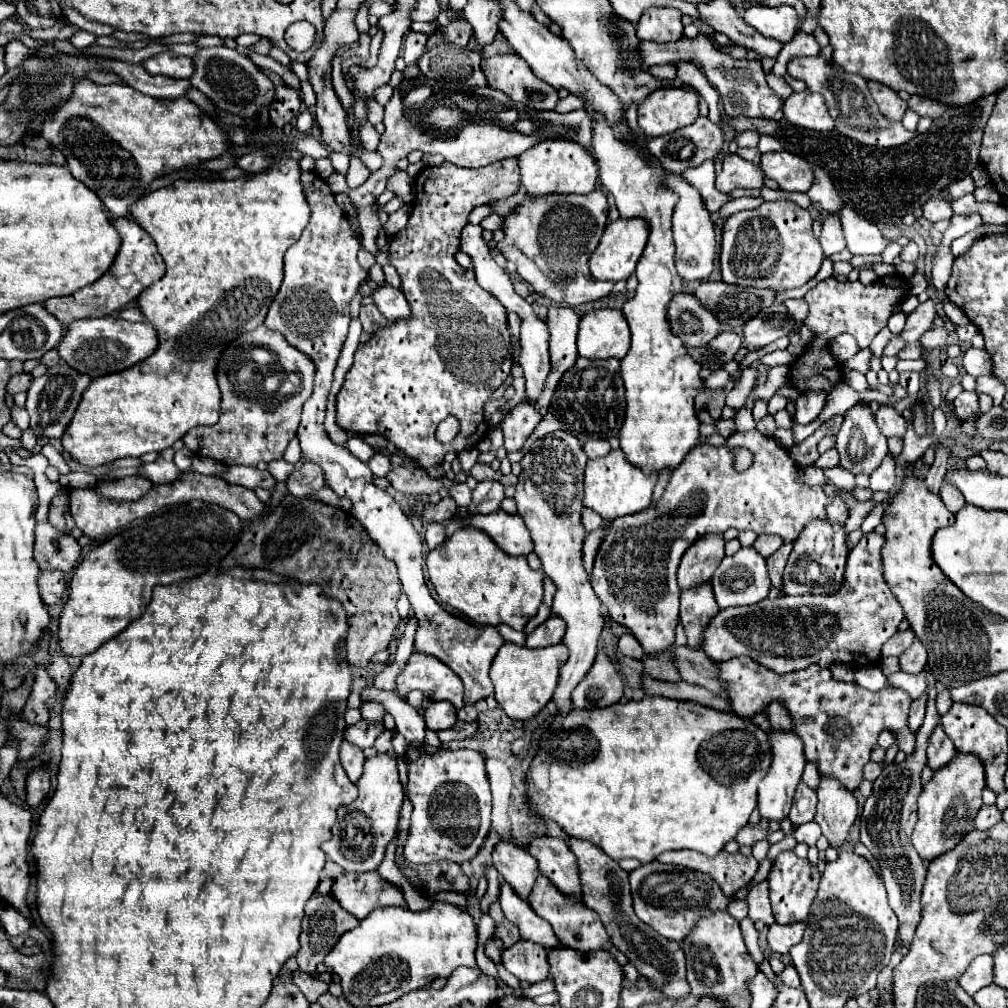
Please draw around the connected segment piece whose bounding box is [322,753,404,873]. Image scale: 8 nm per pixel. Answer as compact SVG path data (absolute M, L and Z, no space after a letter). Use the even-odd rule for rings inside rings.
M382 753L368 759L364 765L364 773L358 781L358 797L350 805L338 809L338 821L334 823L332 829L334 837L322 843L326 857L338 863L344 871L352 873L376 871L384 859L386 845L396 837L402 799L404 793L402 783L398 779L396 759Z

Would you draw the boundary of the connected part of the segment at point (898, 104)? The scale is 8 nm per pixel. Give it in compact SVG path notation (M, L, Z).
M870 81L868 89L870 89L876 105L880 107L880 111L886 117L890 117L892 121L900 121L902 119L904 111L908 109L908 103L904 99L900 99L896 91L892 91L890 87L886 87L886 85L878 83L878 81Z

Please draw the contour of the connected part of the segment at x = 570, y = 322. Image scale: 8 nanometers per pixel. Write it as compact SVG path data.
M560 305L548 307L548 321L546 323L550 329L552 369L550 369L550 375L544 383L540 397L536 399L538 407L548 407L562 373L566 369L570 369L570 365L574 365L574 361L578 357L578 353L576 353L576 333L578 333L576 323L578 321L580 321L580 317L568 307L560 307Z

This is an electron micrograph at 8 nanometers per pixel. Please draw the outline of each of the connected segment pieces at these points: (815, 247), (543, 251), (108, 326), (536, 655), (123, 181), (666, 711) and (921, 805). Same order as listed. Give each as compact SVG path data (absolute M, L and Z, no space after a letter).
M780 199L762 203L750 211L738 211L728 217L722 237L722 281L744 287L764 287L774 291L796 289L808 283L824 259L822 247L812 233L814 217L794 201Z
M600 189L586 195L526 195L516 211L504 217L504 239L496 243L496 249L508 261L516 263L518 273L528 269L534 273L534 277L522 279L530 283L542 297L570 307L582 305L606 297L614 287L612 281L594 281L588 269L590 253L598 247L606 221L608 201Z
M102 317L102 319L86 319L74 321L68 327L66 337L60 341L58 351L60 359L78 369L80 373L90 373L92 379L110 375L114 371L124 371L138 361L148 359L158 347L158 331L150 323L130 323L120 317Z
M504 643L490 669L490 679L496 689L494 695L498 705L512 719L522 719L522 721L532 719L552 699L552 693L558 685L560 667L566 661L568 661L568 649L564 643L542 649L528 649L528 647L518 647L514 643Z
M82 79L76 83L72 99L66 101L66 105L58 107L52 119L46 119L42 123L40 135L44 135L56 149L64 153L72 175L84 185L88 185L112 211L114 217L128 217L130 205L146 195L146 187L160 173L214 159L222 155L228 147L222 129L214 125L214 121L188 97L164 101L138 93L128 85L98 85L90 79Z
M644 695L642 699L634 701L618 701L610 707L602 709L572 709L566 715L554 713L550 715L550 725L540 737L540 745L536 749L536 755L530 763L530 777L526 775L526 805L540 821L554 821L566 835L576 839L586 839L600 847L610 859L620 861L624 857L634 857L640 863L654 861L660 853L672 851L672 849L694 849L704 855L718 853L724 843L732 841L736 833L748 823L750 813L756 809L756 787L758 781L768 773L770 765L770 743L764 729L754 725L752 721L744 721L742 717L736 717L734 713L724 713L716 709L702 707L698 703L690 701L676 701L668 697L650 697Z
M958 753L948 765L934 771L934 777L928 783L924 783L918 797L918 821L912 831L912 845L924 861L932 861L948 849L954 849L954 845L974 829L974 817L982 807L984 787L984 765L972 753Z

